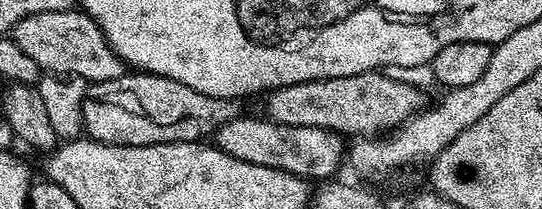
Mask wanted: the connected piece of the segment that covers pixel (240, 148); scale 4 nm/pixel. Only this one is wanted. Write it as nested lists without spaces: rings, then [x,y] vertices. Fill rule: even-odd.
[[[244,117],[241,119],[229,121],[227,124],[221,124],[213,134],[214,146],[220,147],[229,157],[237,157],[241,161],[249,161],[253,165],[265,165],[269,169],[281,169],[285,173],[300,175],[308,181],[327,181],[340,173],[339,166],[345,163],[345,139],[336,131],[326,131],[316,127],[290,127],[280,123],[272,123],[266,117],[260,119],[251,119]]]

